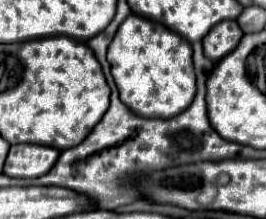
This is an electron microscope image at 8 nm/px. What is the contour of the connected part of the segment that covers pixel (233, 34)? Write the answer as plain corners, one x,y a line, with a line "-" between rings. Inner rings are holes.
222,21
220,25
212,27
208,37
202,39
202,45
204,45
204,55
210,59
210,61
220,61
222,57
226,57
232,49
236,49
236,45
240,43
242,39
242,31
240,27
236,25
236,21

